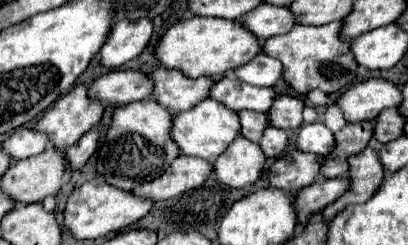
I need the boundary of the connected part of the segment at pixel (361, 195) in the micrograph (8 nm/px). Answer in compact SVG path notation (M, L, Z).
M365 148L363 152L349 158L349 166L351 166L349 176L351 176L351 182L353 182L351 190L347 194L343 194L339 200L335 200L331 206L321 210L325 220L331 220L333 216L337 216L347 206L365 204L375 194L377 186L383 184L385 168L379 162L377 150Z

